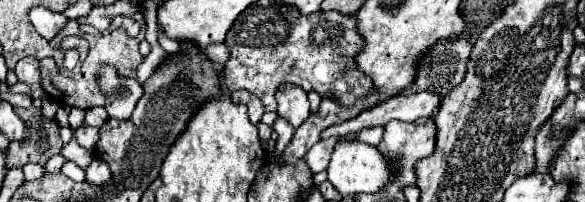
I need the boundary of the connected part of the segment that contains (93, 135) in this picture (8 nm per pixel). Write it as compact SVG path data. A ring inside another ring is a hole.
M81 124L79 128L73 130L73 138L77 140L79 146L83 146L87 150L93 150L95 144L97 144L97 140L99 140L99 130L93 128L93 126L89 126L89 124Z

